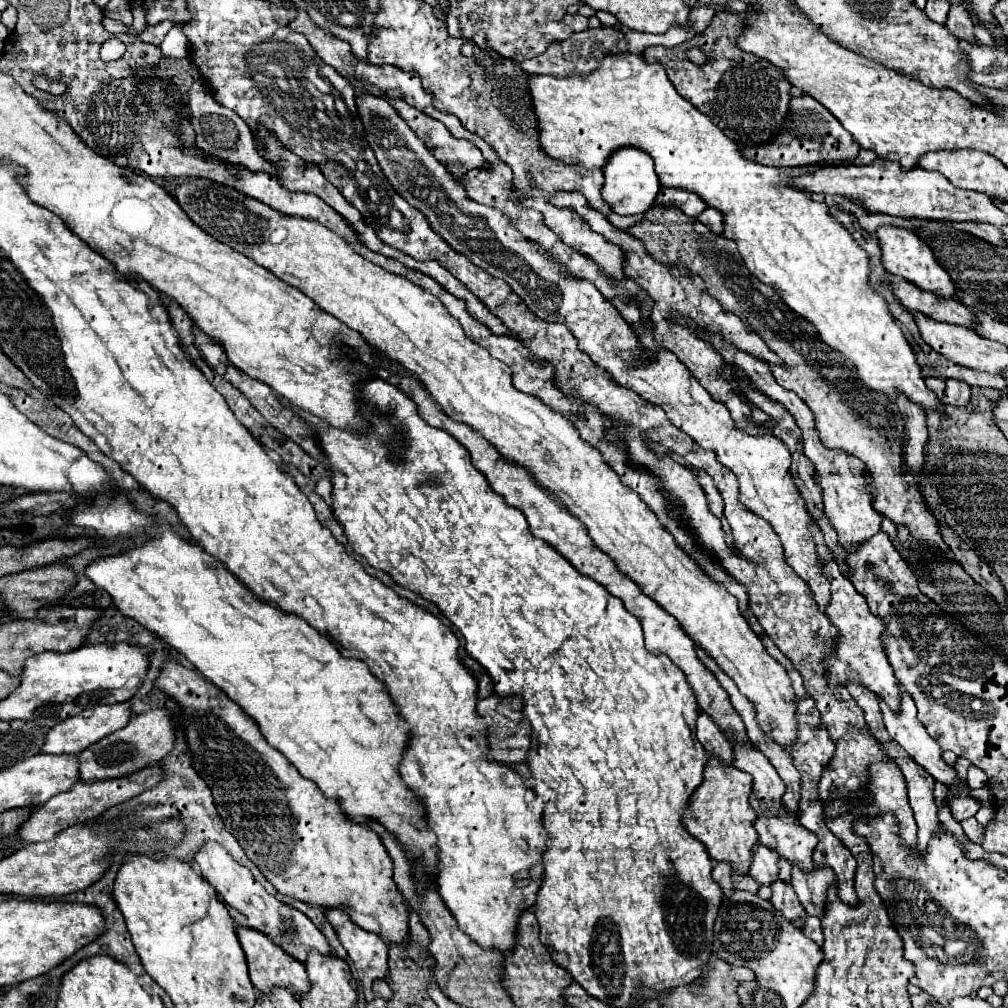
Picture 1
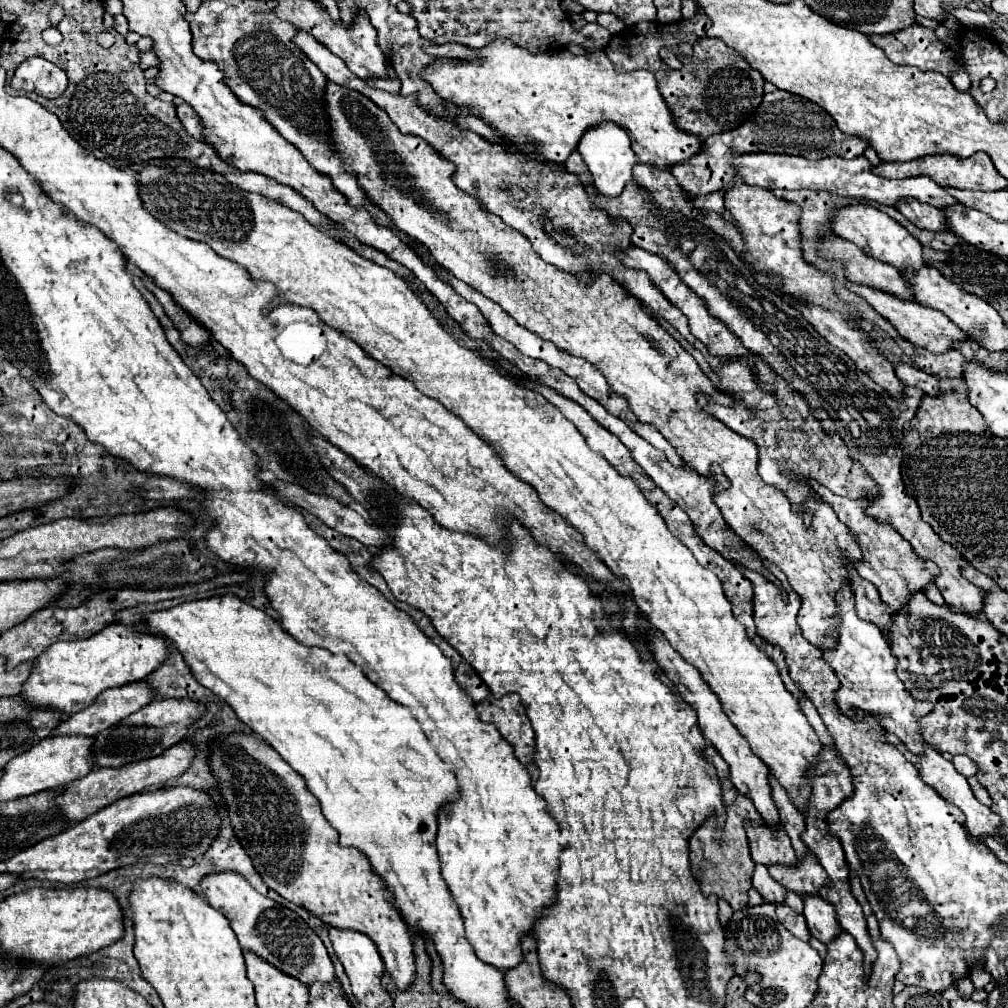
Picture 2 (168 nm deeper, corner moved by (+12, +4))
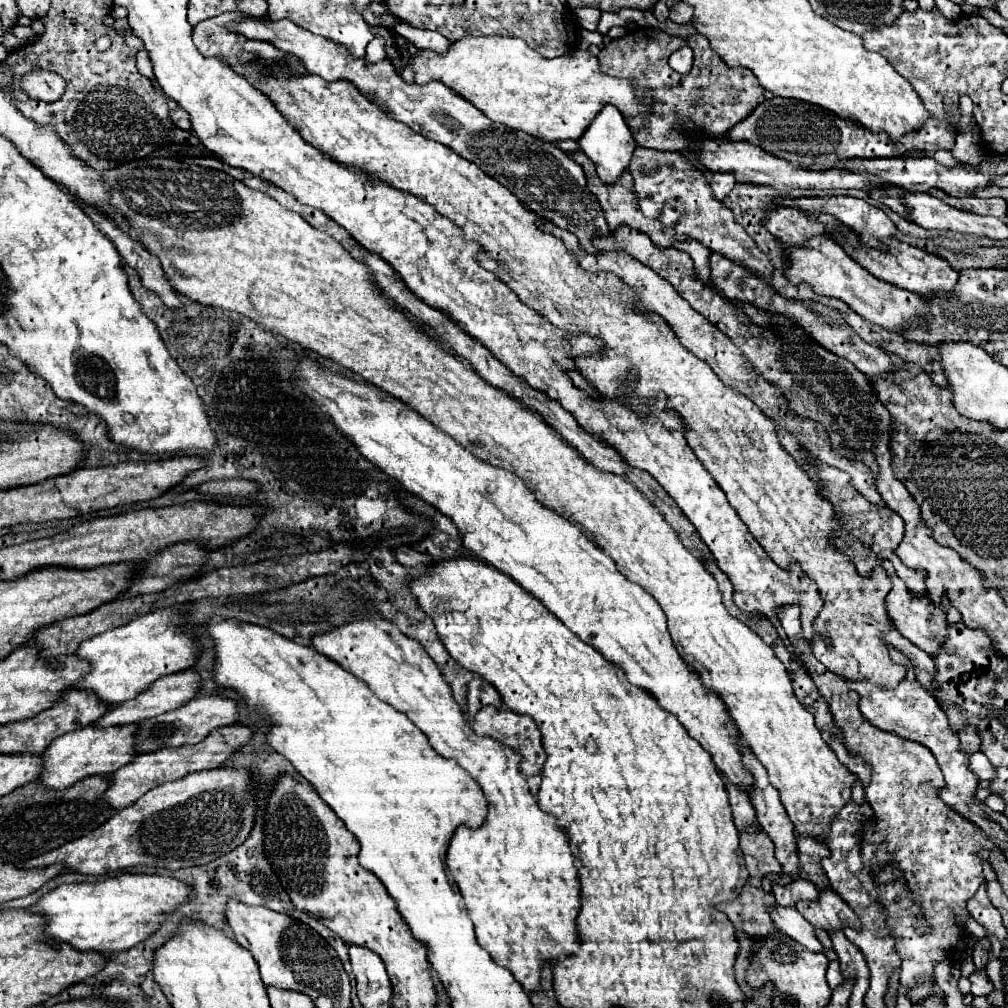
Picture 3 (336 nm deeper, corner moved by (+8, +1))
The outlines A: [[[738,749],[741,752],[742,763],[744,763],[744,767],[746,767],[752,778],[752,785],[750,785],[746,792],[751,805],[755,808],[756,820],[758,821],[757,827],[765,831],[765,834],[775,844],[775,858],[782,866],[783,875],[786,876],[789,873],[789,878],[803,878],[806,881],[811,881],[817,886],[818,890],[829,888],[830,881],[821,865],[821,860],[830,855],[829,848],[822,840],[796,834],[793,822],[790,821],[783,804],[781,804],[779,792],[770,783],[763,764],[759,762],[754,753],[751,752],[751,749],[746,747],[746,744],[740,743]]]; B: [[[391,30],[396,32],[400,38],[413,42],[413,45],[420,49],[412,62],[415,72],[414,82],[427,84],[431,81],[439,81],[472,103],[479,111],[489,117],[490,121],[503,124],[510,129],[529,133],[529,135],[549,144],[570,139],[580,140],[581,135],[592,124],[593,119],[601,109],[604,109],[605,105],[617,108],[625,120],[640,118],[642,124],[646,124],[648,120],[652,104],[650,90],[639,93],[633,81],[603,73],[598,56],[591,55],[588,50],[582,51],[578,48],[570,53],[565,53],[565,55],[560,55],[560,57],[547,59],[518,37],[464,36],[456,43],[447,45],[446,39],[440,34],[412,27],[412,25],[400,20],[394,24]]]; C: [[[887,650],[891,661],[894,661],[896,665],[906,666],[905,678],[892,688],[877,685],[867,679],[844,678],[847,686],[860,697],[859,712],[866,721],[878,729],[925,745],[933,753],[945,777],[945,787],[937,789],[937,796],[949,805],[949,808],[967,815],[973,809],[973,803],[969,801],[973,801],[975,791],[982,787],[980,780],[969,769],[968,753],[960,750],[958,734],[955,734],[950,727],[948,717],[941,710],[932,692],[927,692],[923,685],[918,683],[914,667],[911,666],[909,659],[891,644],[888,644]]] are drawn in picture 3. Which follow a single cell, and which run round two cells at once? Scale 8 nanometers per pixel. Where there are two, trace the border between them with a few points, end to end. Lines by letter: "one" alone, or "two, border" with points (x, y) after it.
A: two, border (796, 834), (797, 856), (798, 877)
B: two, border (447, 45), (444, 53), (437, 53), (430, 49), (420, 50)
C: one

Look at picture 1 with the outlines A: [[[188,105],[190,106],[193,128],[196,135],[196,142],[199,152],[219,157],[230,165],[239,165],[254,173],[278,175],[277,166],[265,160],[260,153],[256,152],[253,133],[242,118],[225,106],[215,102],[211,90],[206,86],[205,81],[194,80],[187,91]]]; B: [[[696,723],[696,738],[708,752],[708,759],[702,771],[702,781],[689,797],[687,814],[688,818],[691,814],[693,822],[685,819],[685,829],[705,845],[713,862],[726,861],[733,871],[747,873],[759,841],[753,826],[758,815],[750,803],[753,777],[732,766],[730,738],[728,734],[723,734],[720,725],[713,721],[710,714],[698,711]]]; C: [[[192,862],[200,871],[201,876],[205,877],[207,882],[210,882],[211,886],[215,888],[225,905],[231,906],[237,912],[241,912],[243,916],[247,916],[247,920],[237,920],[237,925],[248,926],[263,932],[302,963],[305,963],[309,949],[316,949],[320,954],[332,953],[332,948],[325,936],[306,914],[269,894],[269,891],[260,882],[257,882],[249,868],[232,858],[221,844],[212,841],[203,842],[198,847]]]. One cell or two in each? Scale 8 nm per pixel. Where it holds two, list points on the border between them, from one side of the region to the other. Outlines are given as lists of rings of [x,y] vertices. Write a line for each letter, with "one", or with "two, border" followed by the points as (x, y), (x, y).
A: one
B: two, border (708, 753), (713, 751), (725, 762), (731, 764)
C: one

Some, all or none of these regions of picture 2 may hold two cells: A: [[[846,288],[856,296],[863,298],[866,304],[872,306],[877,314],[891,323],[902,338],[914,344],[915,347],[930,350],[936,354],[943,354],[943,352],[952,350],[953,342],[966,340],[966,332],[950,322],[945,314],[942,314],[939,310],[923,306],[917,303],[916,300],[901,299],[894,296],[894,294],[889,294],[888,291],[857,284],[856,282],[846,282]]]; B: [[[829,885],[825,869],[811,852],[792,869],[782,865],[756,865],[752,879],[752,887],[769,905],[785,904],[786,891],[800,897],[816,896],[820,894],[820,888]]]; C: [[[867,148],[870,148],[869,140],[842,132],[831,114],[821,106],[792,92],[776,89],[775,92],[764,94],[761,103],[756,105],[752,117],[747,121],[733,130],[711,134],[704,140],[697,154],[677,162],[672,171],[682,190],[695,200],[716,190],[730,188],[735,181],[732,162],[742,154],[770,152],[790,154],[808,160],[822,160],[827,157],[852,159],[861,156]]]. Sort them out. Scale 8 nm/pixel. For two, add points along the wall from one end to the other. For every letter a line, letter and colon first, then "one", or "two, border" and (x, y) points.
A: one
B: two, border (768, 867), (768, 873), (785, 891)
C: one

